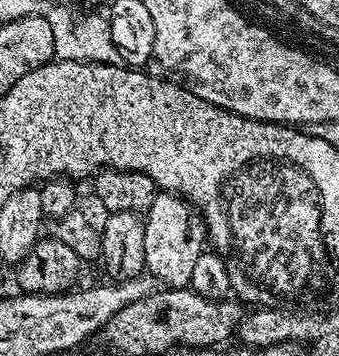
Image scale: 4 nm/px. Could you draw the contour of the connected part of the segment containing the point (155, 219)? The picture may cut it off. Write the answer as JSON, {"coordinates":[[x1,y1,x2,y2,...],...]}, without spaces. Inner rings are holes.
{"coordinates":[[158,190,157,196,153,198,153,204,149,206,145,220,145,236,143,237,143,253,145,254,145,271,161,278,170,288,184,288,190,282,192,269,195,261,203,252,201,246,201,227,193,216,193,211,182,196,171,192]]}

